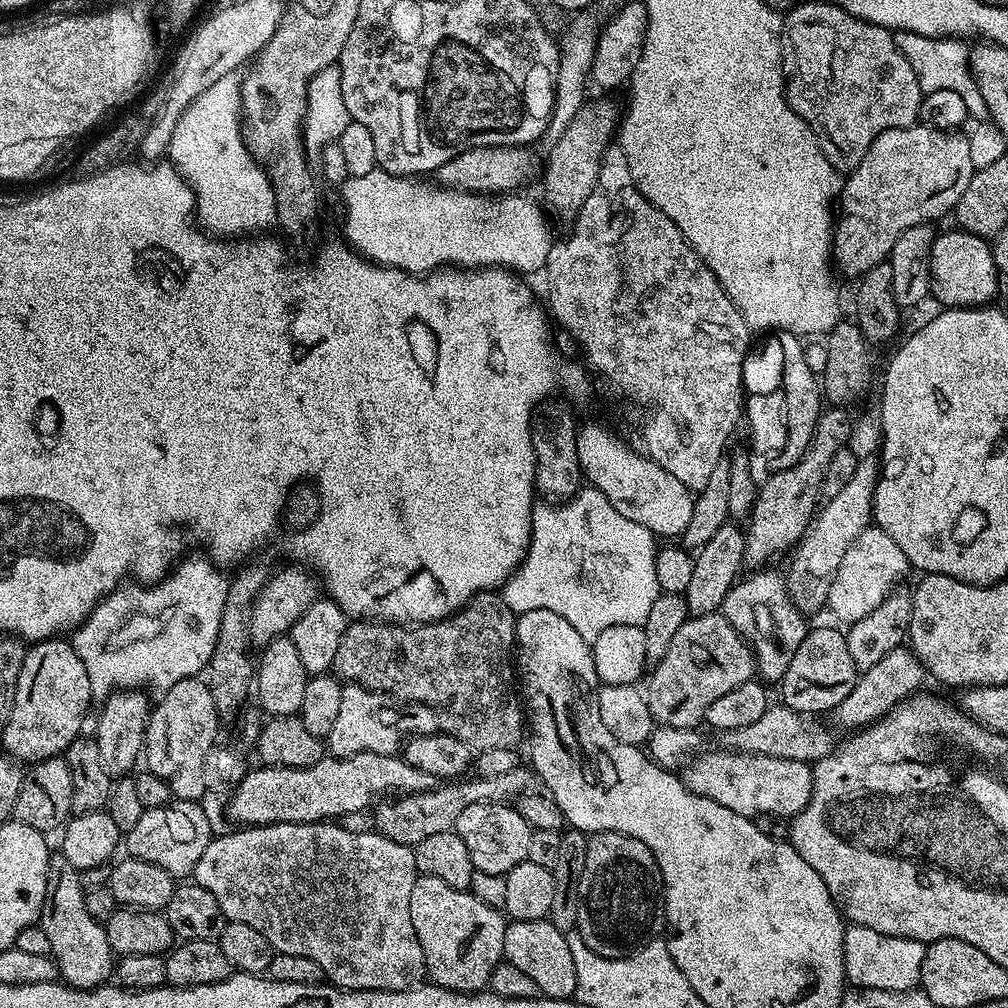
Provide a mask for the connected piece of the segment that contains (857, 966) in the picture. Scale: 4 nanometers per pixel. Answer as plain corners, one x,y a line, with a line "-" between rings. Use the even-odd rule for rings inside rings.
849,923
844,929
844,979
852,988
911,992
920,983
925,947
922,940
878,934
878,930

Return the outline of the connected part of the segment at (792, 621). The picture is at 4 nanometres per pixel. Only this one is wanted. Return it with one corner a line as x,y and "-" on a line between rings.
756,570
737,579
722,602
720,612
734,626
734,630
752,649
756,661
755,675
761,681
779,682
794,658
794,650
802,644
802,638
810,631
805,617
792,604
783,575
769,570

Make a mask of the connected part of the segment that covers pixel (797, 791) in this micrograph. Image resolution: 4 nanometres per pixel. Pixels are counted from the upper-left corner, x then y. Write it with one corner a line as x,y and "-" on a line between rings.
719,750
704,755
690,770
686,783
694,794
734,810
734,814
753,818
772,815
791,818
810,802
812,793
812,764
802,760
782,760
759,756
753,752

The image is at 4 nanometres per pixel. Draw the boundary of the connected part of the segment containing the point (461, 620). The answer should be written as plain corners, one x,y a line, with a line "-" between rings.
495,591
479,592
472,597
463,608
459,608
455,614
446,617
444,620
435,620
433,624
418,624
415,626
405,626
402,624
385,624
375,620
357,619
349,623
347,630
342,634
342,642
338,642
338,654
334,654
332,672
341,681
349,684
361,684
364,688
369,688
375,692
384,692
397,702
407,702
409,704
425,704
436,712
436,717
440,720
440,728
447,732
449,736
458,738
465,746
472,750
485,748
504,747
515,749
519,740
526,732
526,716
522,711
521,701
518,699
517,689
514,687
514,649
516,646
516,616
505,606
503,599

